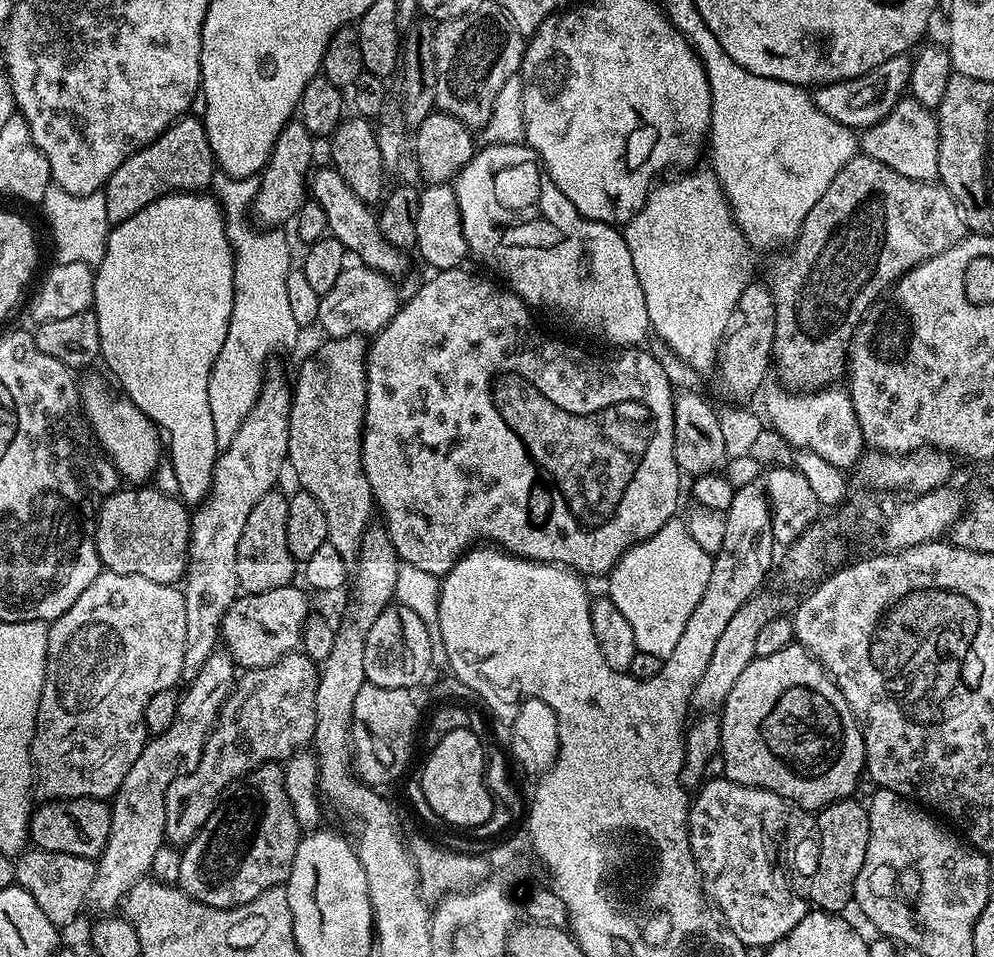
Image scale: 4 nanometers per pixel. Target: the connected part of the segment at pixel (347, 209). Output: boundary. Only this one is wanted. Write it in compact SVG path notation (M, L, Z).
M317 167L311 173L310 196L311 199L318 201L322 210L326 210L326 222L330 235L338 238L338 242L342 242L345 253L352 255L353 252L360 259L357 261L363 267L373 268L375 272L380 272L384 276L403 277L409 271L407 270L409 253L395 248L386 240L380 229L377 213L369 205L363 204L358 194L354 194L354 190L346 186L346 182L342 182L342 174L338 174L335 167L327 167Z

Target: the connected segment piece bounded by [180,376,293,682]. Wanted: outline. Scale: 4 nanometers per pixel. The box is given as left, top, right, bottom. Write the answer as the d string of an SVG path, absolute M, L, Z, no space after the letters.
M276 376L261 388L246 422L234 436L234 442L222 449L216 458L212 488L199 510L191 513L192 541L188 547L188 570L182 581L186 598L186 654L182 658L181 681L198 678L206 658L217 651L220 623L226 610L238 598L238 538L246 527L246 518L258 498L277 487L280 471L285 471L290 442L290 406L293 389Z

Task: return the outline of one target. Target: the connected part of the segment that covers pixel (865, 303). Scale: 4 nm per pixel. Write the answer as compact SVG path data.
M858 154L850 162L846 162L846 166L842 166L842 170L838 170L834 182L830 182L826 194L822 194L822 198L818 198L818 206L814 206L814 210L810 210L806 222L800 227L800 233L796 235L795 241L791 245L791 248L793 247L792 264L788 260L782 261L776 268L777 276L770 280L774 310L776 311L772 360L774 361L775 375L776 372L780 375L779 383L789 390L806 393L815 392L821 388L830 388L837 382L843 381L846 376L848 348L852 345L856 328L863 322L864 315L868 313L869 308L914 266L942 254L944 250L950 250L959 240L963 240L965 235L964 213L960 211L954 197L944 189L943 184L930 180L906 178L906 174L898 174L898 170L890 170L890 166L863 154Z

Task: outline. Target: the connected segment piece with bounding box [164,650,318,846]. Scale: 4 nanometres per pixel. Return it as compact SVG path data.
M303 651L288 652L278 662L270 666L253 668L245 671L237 679L232 695L229 696L220 716L208 735L207 742L195 768L185 771L166 790L166 830L165 841L169 845L183 846L191 842L202 830L206 818L215 810L222 793L231 788L241 776L259 768L261 764L283 762L289 756L312 744L312 735L316 729L316 682L318 679L317 661L304 654Z

